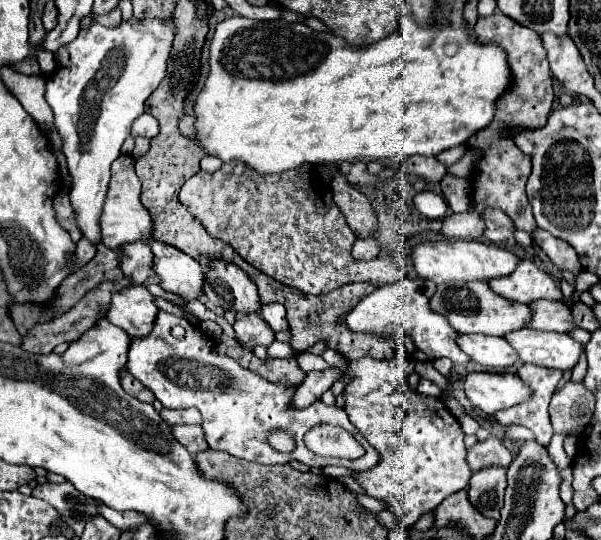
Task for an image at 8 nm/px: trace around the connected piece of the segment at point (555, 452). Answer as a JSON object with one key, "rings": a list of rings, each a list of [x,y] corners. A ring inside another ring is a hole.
{"rings":[[[556,433],[553,435],[551,444],[547,446],[547,450],[549,450],[549,454],[551,454],[551,458],[553,458],[553,462],[557,464],[559,470],[563,470],[563,468],[567,468],[567,466],[571,464],[569,456],[567,456],[565,450],[563,450],[563,440],[565,440],[566,437],[567,434],[565,433]]]}

